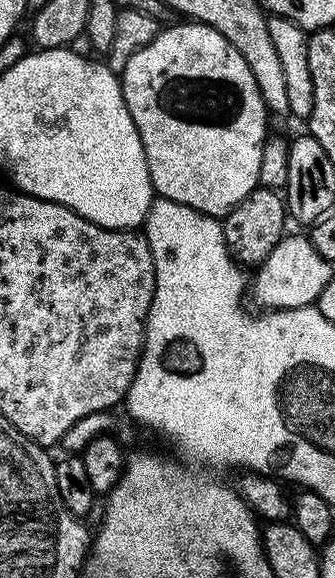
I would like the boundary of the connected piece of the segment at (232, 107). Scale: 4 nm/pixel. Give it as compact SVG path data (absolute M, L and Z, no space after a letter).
M182 21L179 27L170 27L167 31L166 28L159 30L156 41L152 41L152 45L144 45L144 49L140 49L140 53L134 54L128 61L128 65L120 73L120 82L124 105L128 105L128 113L132 113L132 121L144 145L144 157L148 161L150 180L161 198L176 201L180 205L188 205L205 215L225 217L229 215L231 209L240 205L240 201L247 199L256 190L260 177L260 153L268 138L268 130L266 131L268 108L256 85L256 77L252 77L252 69L248 69L248 61L244 61L238 50L220 33L216 33L216 29L197 21Z

